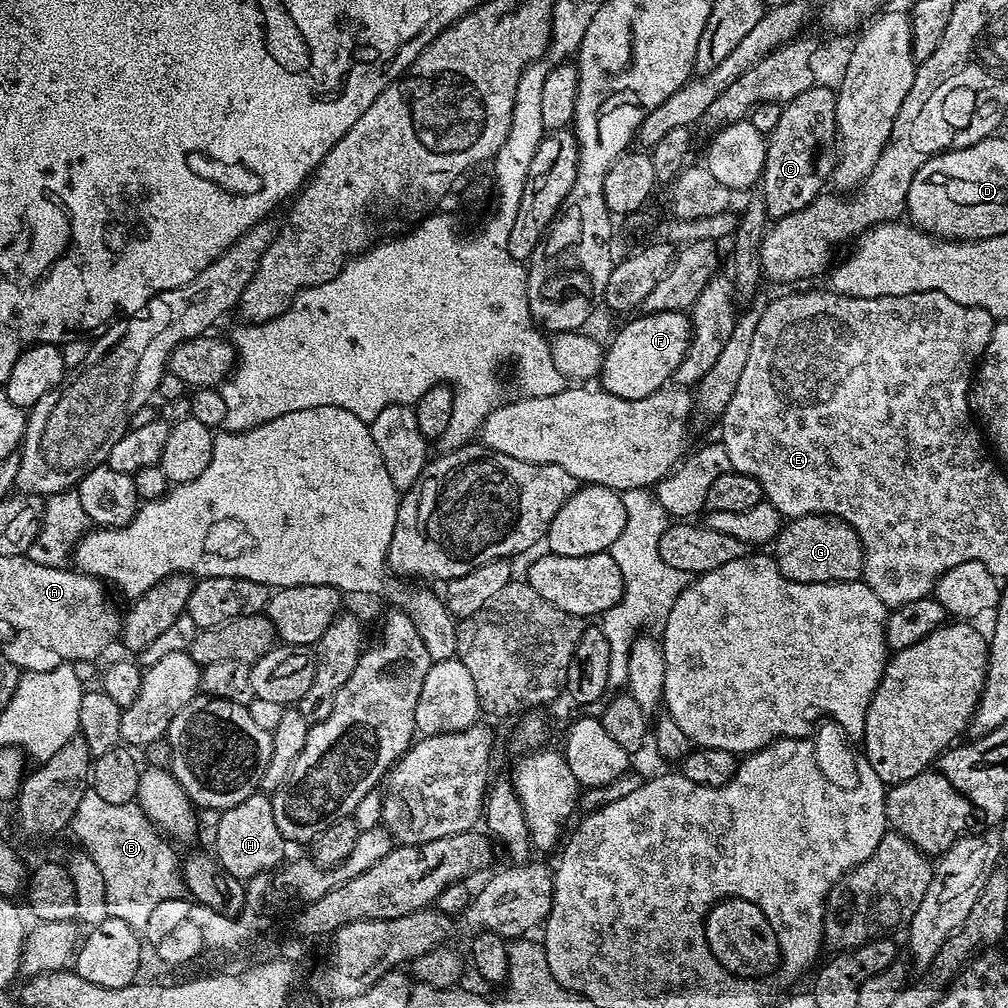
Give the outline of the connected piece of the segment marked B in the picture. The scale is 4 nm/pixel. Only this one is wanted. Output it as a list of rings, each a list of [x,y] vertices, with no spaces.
[[[90,786],[73,816],[70,832],[84,846],[83,851],[97,863],[106,881],[109,916],[121,919],[134,929],[143,930],[159,903],[166,898],[187,895],[179,857],[176,858],[170,848],[171,843],[152,826],[137,801],[109,803]]]

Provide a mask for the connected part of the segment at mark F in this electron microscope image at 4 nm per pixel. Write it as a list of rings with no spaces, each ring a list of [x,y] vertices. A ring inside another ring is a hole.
[[[650,312],[632,319],[636,318],[612,336],[598,375],[599,382],[604,383],[603,391],[623,400],[641,400],[665,387],[678,370],[692,337],[692,321],[685,313]]]

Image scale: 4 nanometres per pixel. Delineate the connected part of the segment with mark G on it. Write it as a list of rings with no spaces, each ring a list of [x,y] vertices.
[[[798,516],[789,519],[774,541],[774,559],[786,578],[803,584],[837,584],[864,575],[864,551],[858,534],[834,516]]]

